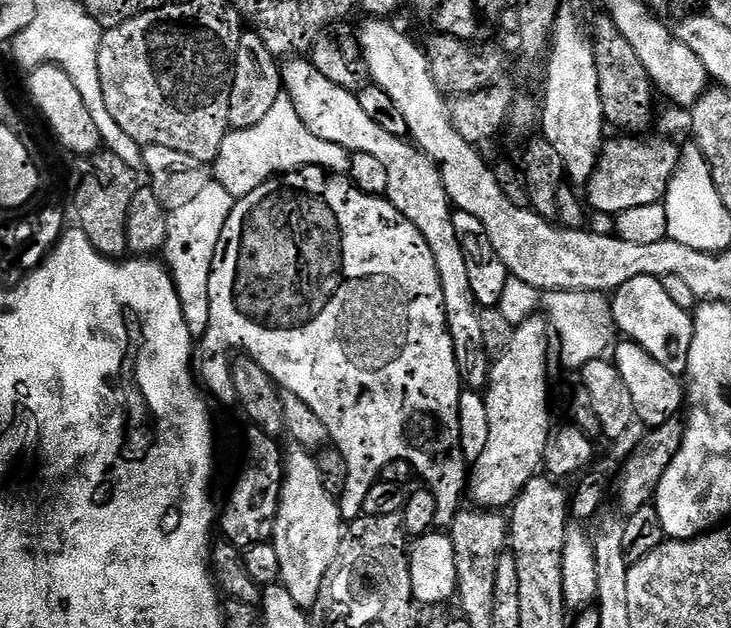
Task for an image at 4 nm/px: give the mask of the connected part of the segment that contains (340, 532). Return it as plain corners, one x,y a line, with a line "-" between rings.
290,445
288,452
285,451
284,459
282,462
282,481
278,490
277,509
275,530
273,532
270,543
274,546
274,550
278,550
278,564
280,566
280,578
279,583
284,585
286,590
290,590
290,598
294,598
294,602
298,602
298,606
305,610
315,609
316,599
320,593
320,587
322,586
322,578
326,578
326,570
330,570
330,562
334,562
334,554
338,554
338,546
340,545
341,538
344,536
345,523
341,518
341,510
339,501
326,490
320,470
317,462
311,457
312,454
305,448
301,448
300,445

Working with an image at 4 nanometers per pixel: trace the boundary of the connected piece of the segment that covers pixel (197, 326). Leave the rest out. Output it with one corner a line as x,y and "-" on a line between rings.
209,180
206,187
203,188
197,197
193,197
187,205
178,206
168,212
167,218
167,240
163,246
164,262
169,272
172,274
172,280
175,288
178,290
179,302
182,306
183,316
186,318
187,328
190,330
193,339
198,340
202,335
208,332
210,316
210,270
213,268
214,254
217,252
218,239
222,236
222,230
225,229
225,222
233,212
233,206
236,198
224,186
215,180

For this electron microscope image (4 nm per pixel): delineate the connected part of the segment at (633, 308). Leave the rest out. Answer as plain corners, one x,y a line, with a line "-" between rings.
643,275
632,278
616,289
610,303
613,324
627,339
642,346
660,366
675,376
681,377
687,371
693,341
693,317
671,301
659,277

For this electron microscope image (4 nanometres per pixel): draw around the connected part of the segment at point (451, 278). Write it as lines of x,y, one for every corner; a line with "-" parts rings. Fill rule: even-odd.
285,59
280,78
283,91
290,98
290,102
294,102
294,110
298,110
298,118
302,118
310,134
318,134
318,138
334,142
350,154
371,154
378,158
378,162
382,162
388,183
387,200
416,227
422,238
426,238
426,246
430,246
430,254
434,254
434,266
438,266
438,278
442,282
442,298
448,330
454,342
454,354
457,360
467,361
468,339
471,336
472,339
480,337
482,322
474,290
470,290
466,254
462,254
458,234
454,234
454,205
446,194
446,186
442,182
442,174
436,162
405,137
382,130
382,126
378,126
378,122
374,122
374,118
369,118
362,110
359,95
342,86
334,86
330,78
318,74
311,59

